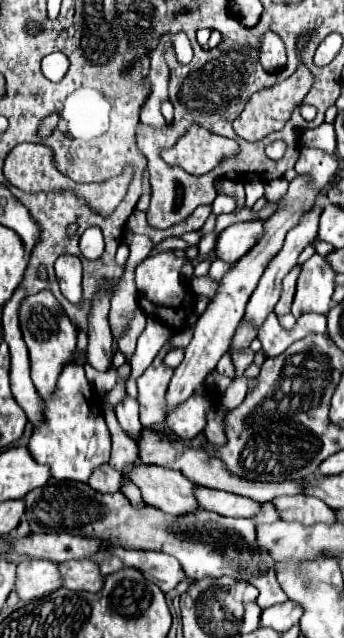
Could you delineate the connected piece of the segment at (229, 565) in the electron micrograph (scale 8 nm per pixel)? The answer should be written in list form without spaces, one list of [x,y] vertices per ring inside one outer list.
[[[51,478],[51,482],[47,482],[47,486],[41,486],[39,490],[31,490],[31,494],[25,496],[25,502],[27,502],[25,518],[29,520],[31,532],[51,532],[53,530],[53,532],[69,532],[69,534],[87,534],[87,536],[95,536],[101,540],[119,542],[121,546],[129,546],[129,548],[167,552],[169,556],[175,556],[179,560],[179,564],[183,566],[183,570],[189,578],[205,578],[205,576],[219,578],[219,576],[227,574],[227,576],[233,576],[233,578],[253,584],[259,590],[257,602],[263,610],[289,600],[277,582],[273,558],[255,546],[255,524],[247,518],[225,518],[225,516],[219,516],[219,514],[207,512],[207,510],[199,510],[197,514],[173,518],[173,516],[165,516],[163,512],[159,512],[151,506],[145,506],[143,510],[135,510],[121,492],[95,494],[95,490],[89,484],[59,482],[53,478]]]

